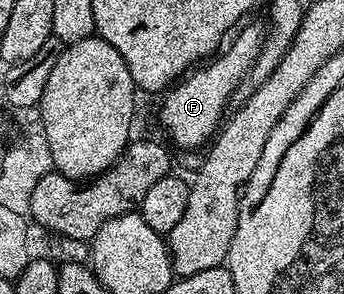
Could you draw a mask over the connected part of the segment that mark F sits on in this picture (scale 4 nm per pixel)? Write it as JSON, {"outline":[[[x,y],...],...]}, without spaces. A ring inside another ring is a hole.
{"outline":[[[243,25],[233,35],[234,43],[230,47],[228,47],[229,45],[225,47],[226,54],[219,53],[217,56],[211,57],[205,64],[191,69],[185,77],[175,82],[161,95],[161,98],[163,97],[162,107],[158,110],[158,118],[176,145],[190,150],[193,146],[202,144],[204,146],[215,135],[226,100],[242,76],[244,78],[249,73],[254,58],[262,47],[263,27],[249,25]]]}

